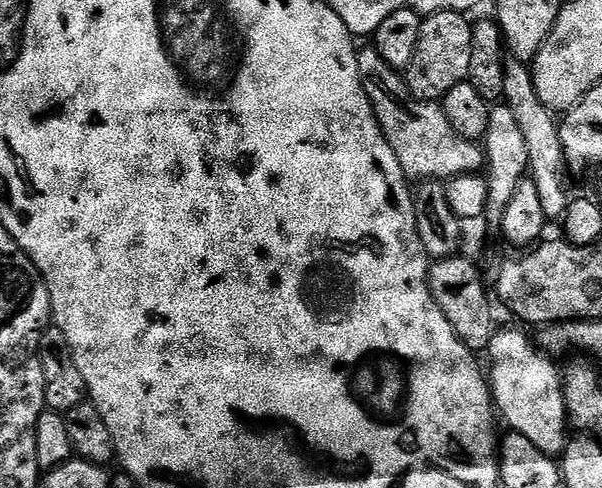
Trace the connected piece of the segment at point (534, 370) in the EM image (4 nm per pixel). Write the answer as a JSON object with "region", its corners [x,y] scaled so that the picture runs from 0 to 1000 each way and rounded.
{"region":[[[865,670],[860,672],[822,678],[821,691],[814,697],[811,785],[821,814],[821,834],[826,850],[841,859],[849,887],[877,898],[890,924],[927,939],[944,908],[940,826],[934,805],[937,770],[930,754],[920,748],[925,744],[899,719],[882,691],[879,697],[865,680]]]}

